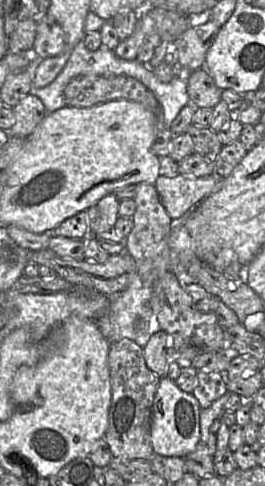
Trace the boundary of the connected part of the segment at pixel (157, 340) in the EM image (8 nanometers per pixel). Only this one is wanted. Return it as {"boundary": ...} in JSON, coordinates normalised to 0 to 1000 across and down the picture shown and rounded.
{"boundary":[[[615,679],[577,685],[540,716],[555,755],[604,780],[626,774],[630,755],[668,724],[645,691]]]}

